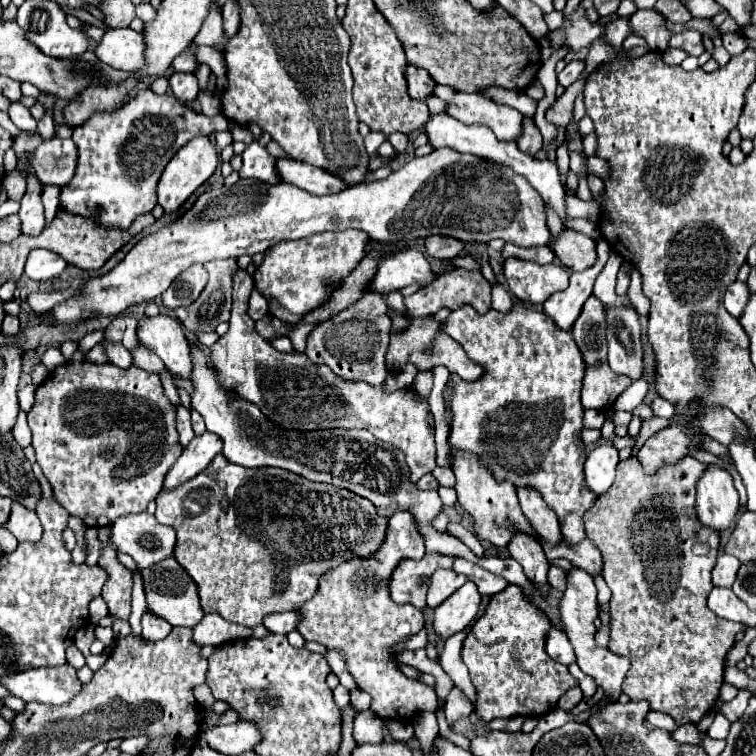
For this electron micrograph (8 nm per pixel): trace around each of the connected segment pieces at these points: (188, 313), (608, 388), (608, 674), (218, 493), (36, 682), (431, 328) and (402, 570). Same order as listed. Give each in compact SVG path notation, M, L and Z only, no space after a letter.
M235 259L213 261L203 265L209 273L209 283L201 291L199 299L189 307L177 307L175 317L183 323L185 329L197 331L215 331L223 321L229 321L231 311L231 277L233 277Z
M591 295L577 321L571 327L571 335L585 359L585 377L583 377L583 387L581 387L581 403L585 409L599 409L599 411L609 411L615 403L615 399L631 385L631 381L625 381L625 377L613 373L607 365L607 307L603 305L601 299Z
M573 567L571 571L567 571L567 589L561 597L559 611L561 611L561 621L565 625L565 633L575 649L577 665L581 667L583 673L591 675L597 685L601 685L605 689L605 695L611 695L617 699L621 695L621 683L623 683L625 673L629 671L631 663L625 657L617 657L609 649L597 647L593 641L593 635L597 631L593 625L593 621L597 619L597 589L595 589L593 577L589 573L585 573L579 567Z
M217 455L199 475L187 479L185 483L177 485L175 489L163 489L157 499L157 511L155 517L159 523L171 525L177 531L177 545L175 545L175 559L179 561L179 565L189 571L189 575L195 579L195 583L199 585L199 597L201 597L201 605L205 609L205 613L219 613L221 617L225 617L231 623L239 623L245 627L257 627L263 623L265 615L271 613L283 613L283 611L299 611L319 589L319 579L325 571L339 567L341 563L347 563L355 557L359 559L369 559L373 557L385 543L385 533L387 533L387 517L381 517L377 513L377 507L367 501L361 495L355 495L349 489L341 489L341 487L333 487L327 483L315 483L309 481L305 477L299 477L291 471L285 469L277 469L277 467L257 467L257 469L247 469L241 467L237 463L227 461L223 455Z
M67 665L29 669L27 673L15 673L1 681L15 697L23 701L47 703L53 707L67 705L83 687L77 677L77 669Z
M391 292L385 299L387 299L387 305L391 311L401 313L409 321L409 325L403 331L391 333L391 345L389 345L389 353L387 353L387 367L391 373L399 371L407 363L413 363L413 365L417 365L417 369L431 369L437 365L445 365L451 373L459 373L465 381L475 381L477 377L481 377L481 367L477 367L477 363L469 361L463 347L441 329L441 325L443 325L441 321L435 321L433 315L427 315L427 317L407 315L400 292Z
M425 553L423 559L401 559L393 569L389 579L389 597L391 601L403 605L411 603L417 609L425 609L425 585L435 569L451 569L453 557L441 553Z

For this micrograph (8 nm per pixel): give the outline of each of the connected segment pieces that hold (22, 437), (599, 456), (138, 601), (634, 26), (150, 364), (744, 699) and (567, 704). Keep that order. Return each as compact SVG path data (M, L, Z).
M21 411L17 415L17 423L13 427L13 435L15 435L15 439L17 439L17 443L21 447L31 445L31 431L29 431L29 425L27 425L27 413L25 411Z
M609 443L589 451L589 457L585 461L585 481L595 495L605 493L613 485L617 463L619 451Z
M139 569L131 571L133 575L133 611L131 611L131 619L129 619L129 625L131 629L137 633L142 634L141 613L147 609L147 603L145 603L145 589L143 589L143 579L141 579L141 573Z
M637 9L629 17L631 35L645 39L651 51L665 51L669 47L673 31L669 31L665 23L667 19L655 9Z
M139 345L139 347L133 351L133 363L135 363L139 369L147 371L147 373L161 375L161 373L165 371L163 361L161 361L155 353L151 353L149 349L145 349L143 345Z
M741 689L733 701L729 701L729 703L723 703L721 711L725 713L725 717L727 717L729 721L739 721L739 717L741 717L741 715L745 713L745 709L747 709L747 703L749 703L749 699L751 699L751 695L749 695L749 689Z
M579 687L571 688L558 701L558 707L570 711L583 699L583 693Z

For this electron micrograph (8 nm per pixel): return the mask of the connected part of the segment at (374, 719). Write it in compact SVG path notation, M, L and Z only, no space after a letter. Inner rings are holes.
M359 711L353 719L353 737L357 745L383 743L383 719L379 719L373 711Z

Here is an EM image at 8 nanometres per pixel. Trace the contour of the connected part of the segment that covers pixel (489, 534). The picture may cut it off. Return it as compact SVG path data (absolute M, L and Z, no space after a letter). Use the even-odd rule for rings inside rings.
M457 453L453 463L453 473L457 477L457 485L455 485L457 501L475 519L475 533L479 535L479 539L491 541L497 547L505 547L509 541L509 531L513 529L523 529L535 535L529 521L525 521L525 515L519 509L517 491L513 489L513 485L509 483L497 485L493 481L493 475L489 475L485 467L477 465L477 457L469 457L469 453Z

